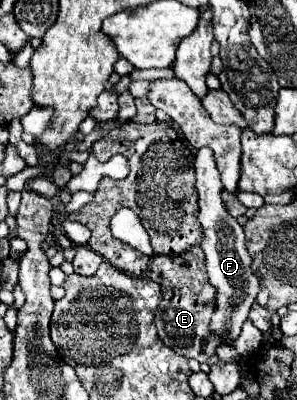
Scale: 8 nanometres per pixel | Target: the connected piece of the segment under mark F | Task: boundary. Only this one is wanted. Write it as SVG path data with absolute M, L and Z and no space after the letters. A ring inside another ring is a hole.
M203 146L197 152L195 158L195 172L197 172L197 190L199 190L199 222L203 226L203 242L201 248L207 258L207 274L211 284L217 288L217 310L211 318L211 330L221 334L227 340L235 340L241 332L243 322L249 316L251 304L257 298L259 292L259 280L255 272L251 270L251 256L247 254L245 248L245 234L239 222L227 214L223 202L221 202L221 192L223 184L215 166L213 150L209 146Z

